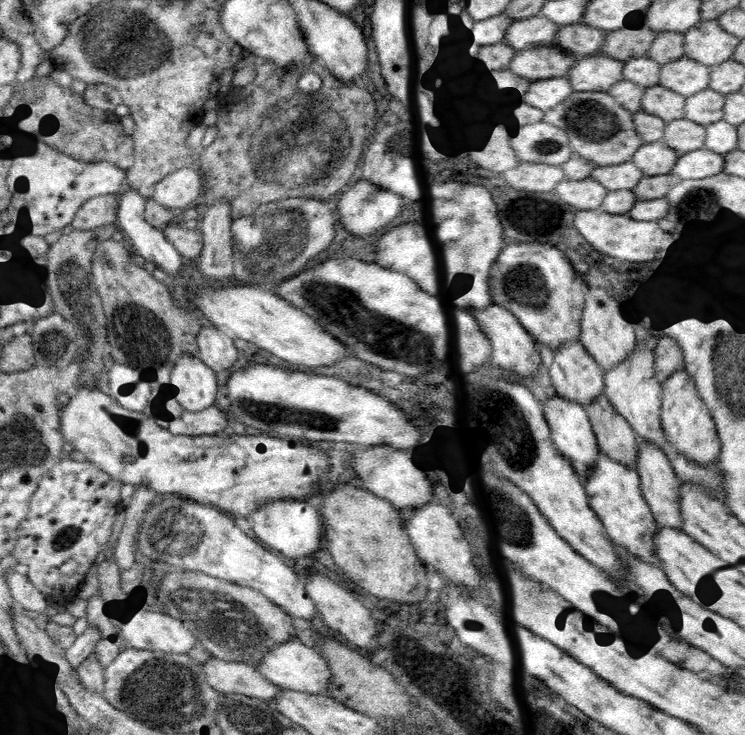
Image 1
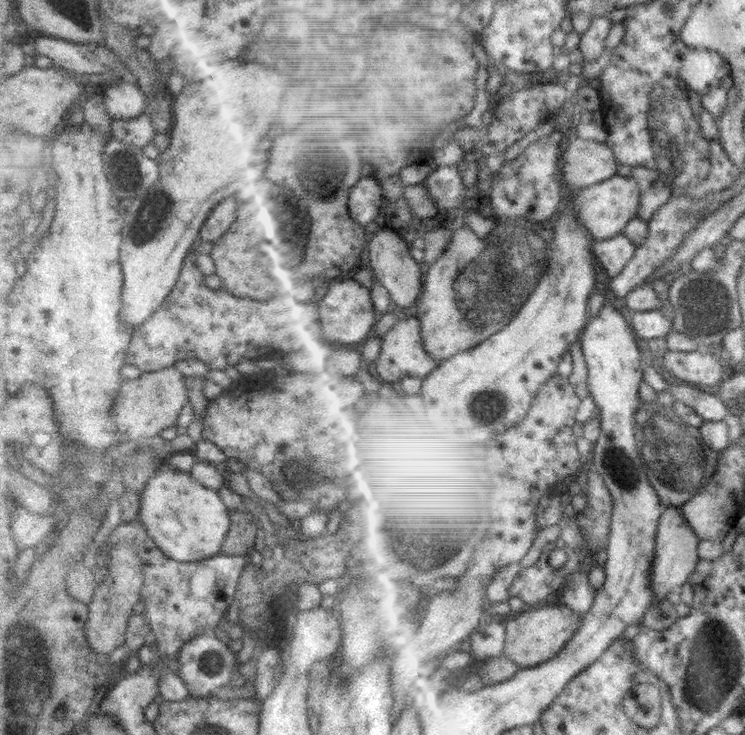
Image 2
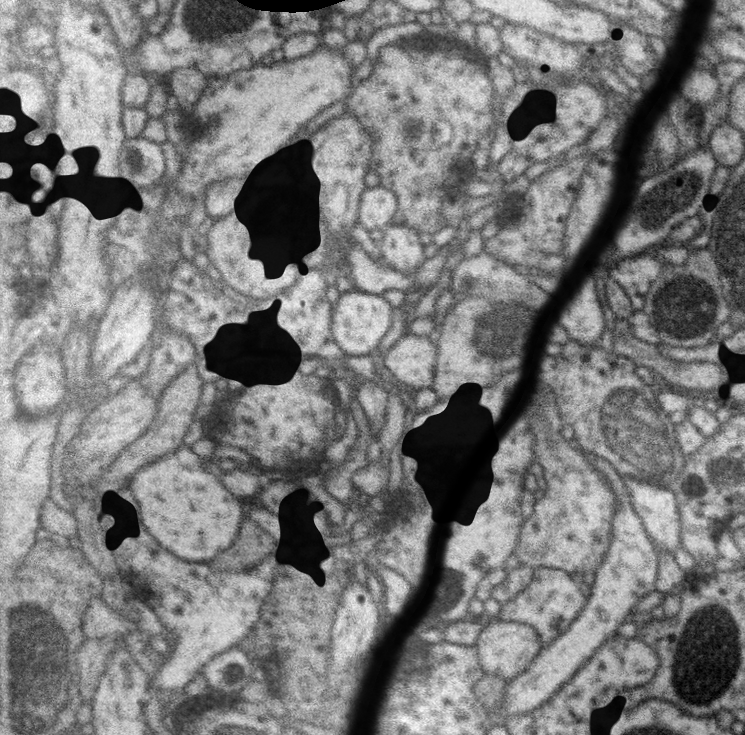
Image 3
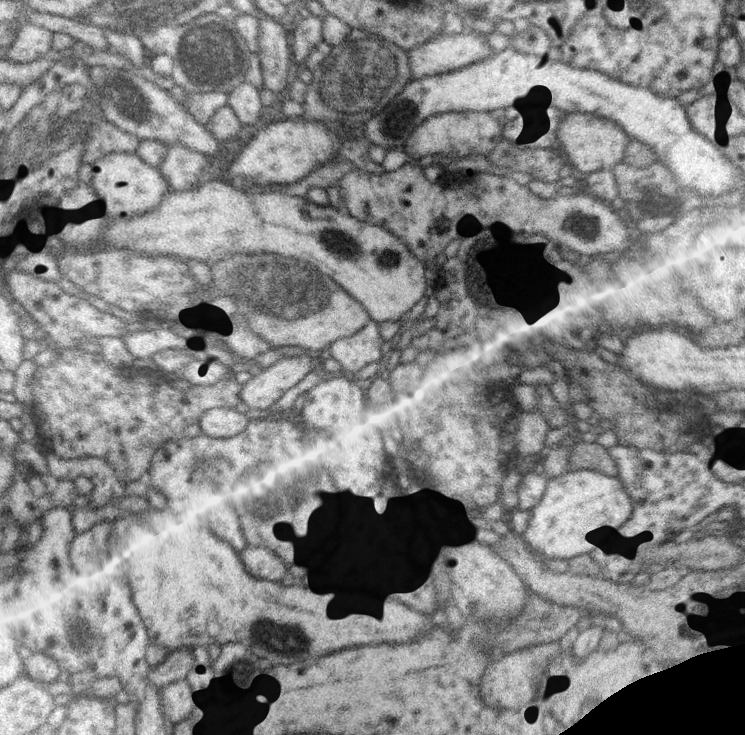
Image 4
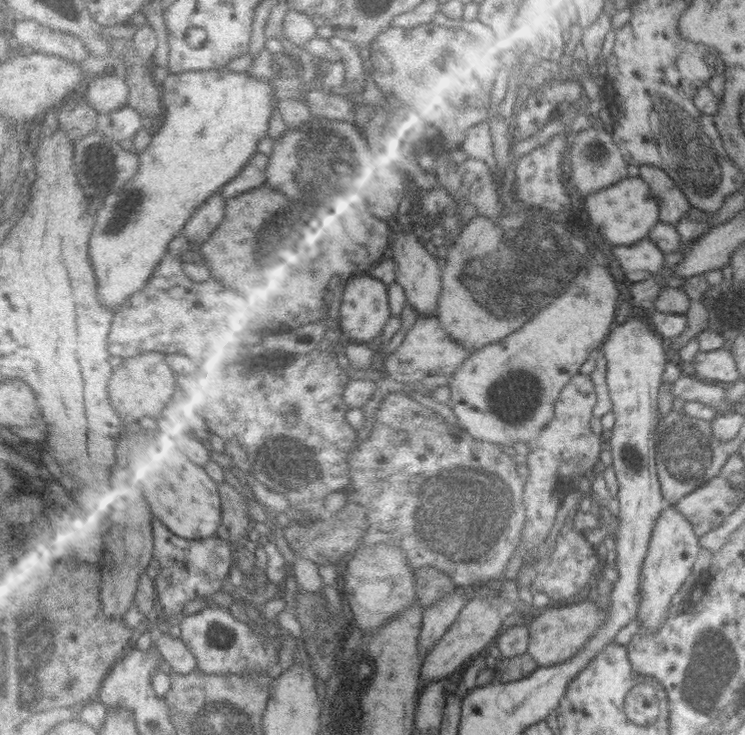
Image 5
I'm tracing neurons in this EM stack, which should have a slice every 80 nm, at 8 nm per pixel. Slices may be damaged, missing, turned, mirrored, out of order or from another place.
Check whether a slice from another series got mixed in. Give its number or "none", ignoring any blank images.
1

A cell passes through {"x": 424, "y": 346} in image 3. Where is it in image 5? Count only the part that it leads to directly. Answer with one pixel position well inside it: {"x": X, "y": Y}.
{"x": 429, "y": 351}

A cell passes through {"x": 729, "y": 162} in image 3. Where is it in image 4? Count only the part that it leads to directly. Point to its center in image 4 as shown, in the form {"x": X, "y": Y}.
{"x": 32, "y": 40}

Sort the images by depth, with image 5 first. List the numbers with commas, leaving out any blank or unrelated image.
5, 2, 4, 3

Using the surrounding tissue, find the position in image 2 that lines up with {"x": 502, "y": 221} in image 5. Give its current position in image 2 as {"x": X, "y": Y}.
{"x": 485, "y": 224}

